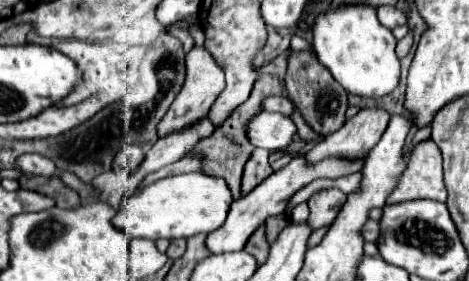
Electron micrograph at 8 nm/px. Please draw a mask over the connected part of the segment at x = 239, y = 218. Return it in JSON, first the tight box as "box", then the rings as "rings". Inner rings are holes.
{"box":[206,156,364,254],"rings":[[[296,156],[292,158],[292,162],[288,166],[284,166],[282,170],[278,172],[272,172],[264,182],[260,182],[254,190],[250,190],[248,194],[244,194],[242,198],[234,200],[232,206],[230,206],[230,212],[228,212],[228,218],[224,222],[224,226],[220,226],[218,230],[214,230],[212,234],[208,234],[206,238],[206,244],[210,248],[212,254],[222,254],[222,252],[236,252],[236,250],[242,250],[244,244],[248,242],[248,238],[260,228],[266,224],[268,218],[272,216],[282,216],[286,212],[286,206],[290,202],[290,198],[302,190],[304,186],[308,186],[312,180],[318,180],[318,178],[330,178],[330,180],[336,180],[340,176],[348,176],[348,174],[354,174],[354,172],[360,172],[364,168],[364,158],[356,158],[356,160],[350,160],[350,158],[324,158],[320,162],[308,162],[304,156]]]}

